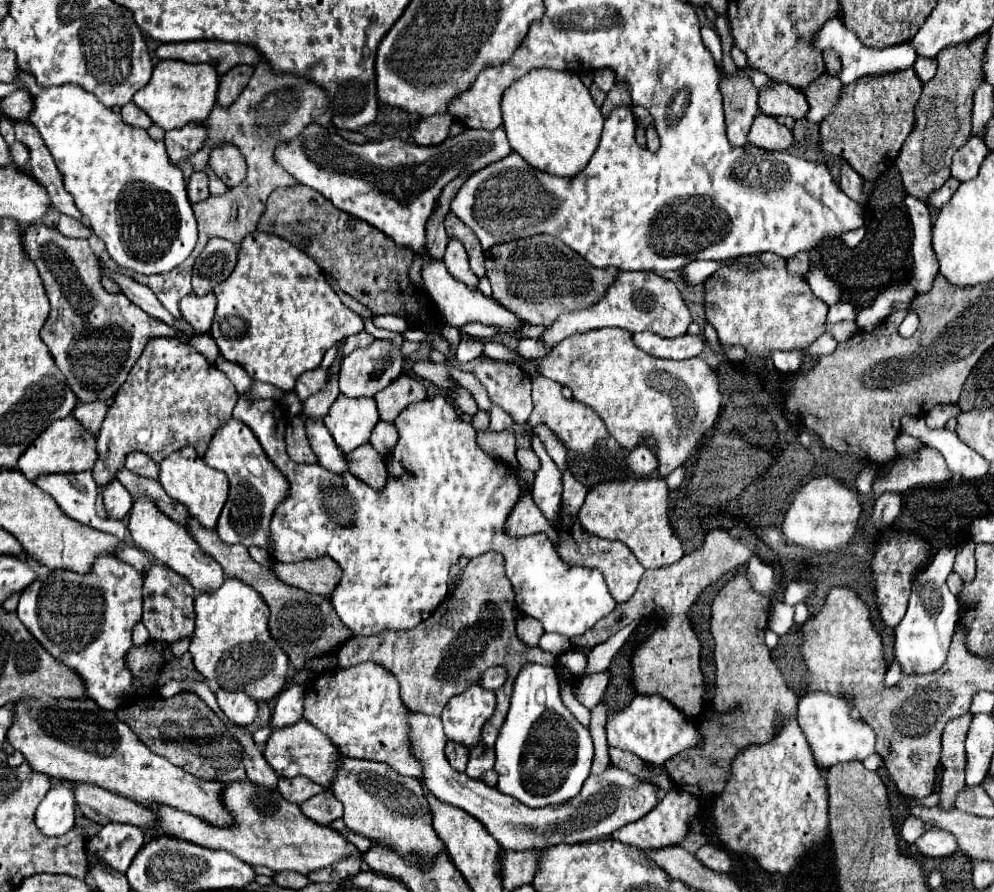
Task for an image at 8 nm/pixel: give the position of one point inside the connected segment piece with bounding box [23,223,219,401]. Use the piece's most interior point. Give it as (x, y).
(95, 337)

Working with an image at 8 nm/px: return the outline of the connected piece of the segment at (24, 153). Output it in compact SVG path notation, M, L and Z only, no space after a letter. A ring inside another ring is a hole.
M15 141L11 147L11 157L13 157L13 161L19 165L27 165L29 163L29 149L23 145L23 143L19 143L19 141Z

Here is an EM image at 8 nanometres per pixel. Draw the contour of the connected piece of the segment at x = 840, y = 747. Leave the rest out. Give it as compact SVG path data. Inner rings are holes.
M825 691L805 693L799 703L797 719L811 745L817 765L823 769L835 763L845 763L853 759L863 761L875 753L875 731L861 719L853 719L849 703L837 695L829 695Z

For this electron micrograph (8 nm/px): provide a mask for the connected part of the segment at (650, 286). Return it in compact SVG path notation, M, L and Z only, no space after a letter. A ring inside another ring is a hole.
M623 271L609 287L607 295L603 295L593 307L585 307L581 311L565 311L565 315L557 317L555 323L541 337L547 345L557 345L569 335L585 333L601 327L621 327L629 333L651 331L661 337L679 337L687 333L687 327L693 323L691 311L685 305L679 289L667 277L645 271Z

